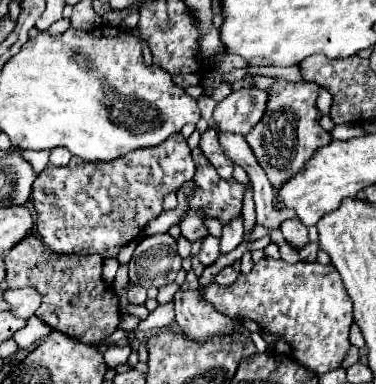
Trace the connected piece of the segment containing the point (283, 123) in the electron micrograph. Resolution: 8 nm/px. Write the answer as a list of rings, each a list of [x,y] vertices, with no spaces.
[[[276,78],[274,84],[268,88],[268,104],[262,120],[246,134],[246,142],[250,144],[258,164],[264,168],[272,188],[282,188],[292,176],[304,170],[306,162],[314,156],[314,152],[328,142],[332,142],[330,132],[322,130],[318,124],[320,110],[316,108],[320,86],[316,82],[300,80],[288,82]]]

